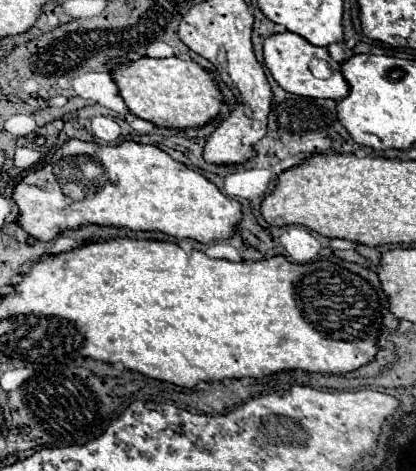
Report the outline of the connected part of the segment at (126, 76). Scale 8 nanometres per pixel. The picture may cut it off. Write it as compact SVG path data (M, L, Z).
M138 58L134 62L122 62L112 70L112 80L118 86L120 96L124 98L128 110L148 120L156 126L166 128L198 128L208 124L218 112L222 104L222 94L218 92L210 72L198 66L192 60L184 58Z

